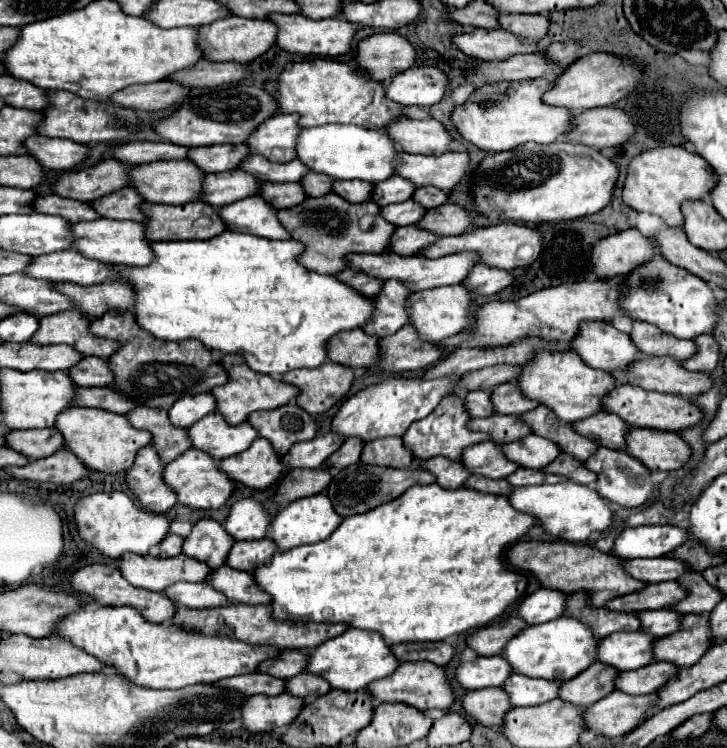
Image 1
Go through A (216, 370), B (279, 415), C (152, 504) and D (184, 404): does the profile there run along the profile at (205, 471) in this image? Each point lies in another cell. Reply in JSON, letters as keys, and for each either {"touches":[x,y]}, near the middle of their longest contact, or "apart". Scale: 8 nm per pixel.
{"A":"apart","B":"apart","C":{"touches":[168,485]},"D":"apart"}

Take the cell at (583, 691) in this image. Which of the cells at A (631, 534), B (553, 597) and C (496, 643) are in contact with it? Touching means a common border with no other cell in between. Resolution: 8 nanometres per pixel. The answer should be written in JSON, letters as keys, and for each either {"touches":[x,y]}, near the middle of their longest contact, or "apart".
{"A":"apart","B":"apart","C":"apart"}

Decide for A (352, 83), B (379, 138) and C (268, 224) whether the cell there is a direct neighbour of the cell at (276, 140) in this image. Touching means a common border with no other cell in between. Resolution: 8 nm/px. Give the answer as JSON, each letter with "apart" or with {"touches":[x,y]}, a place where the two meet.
{"A":{"touches":[294,114]},"B":{"touches":[296,143]},"C":"apart"}

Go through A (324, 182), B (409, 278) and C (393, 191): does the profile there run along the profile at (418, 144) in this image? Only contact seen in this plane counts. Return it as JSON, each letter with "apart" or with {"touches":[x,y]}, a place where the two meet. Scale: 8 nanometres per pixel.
{"A":"apart","B":"apart","C":"apart"}

